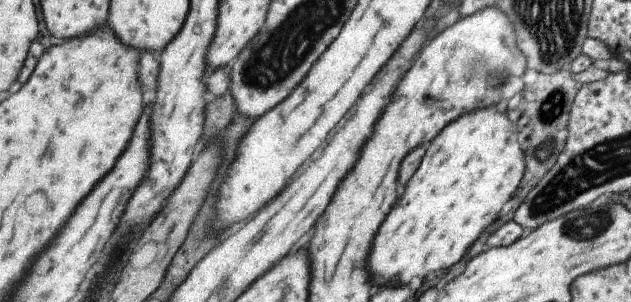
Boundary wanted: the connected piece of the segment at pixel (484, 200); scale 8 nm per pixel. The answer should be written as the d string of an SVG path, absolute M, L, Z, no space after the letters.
M494 106L468 112L449 124L430 142L419 172L407 186L405 198L399 200L395 212L391 212L391 216L387 216L383 222L369 260L369 268L375 280L379 284L409 284L417 276L425 278L428 272L441 275L441 271L447 271L450 266L463 260L475 240L495 220L507 198L517 190L525 170L523 154L523 149L517 142L515 125L504 112L498 112Z

